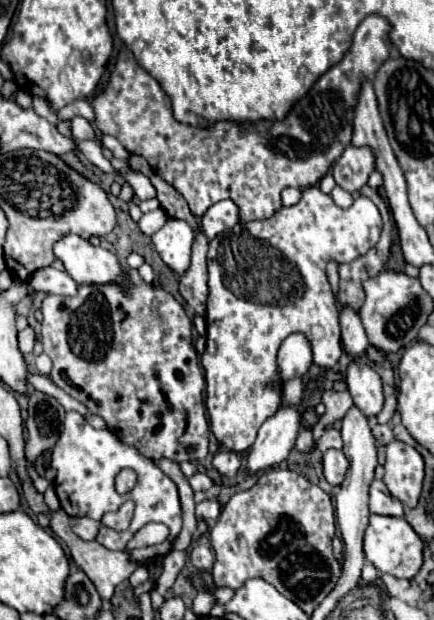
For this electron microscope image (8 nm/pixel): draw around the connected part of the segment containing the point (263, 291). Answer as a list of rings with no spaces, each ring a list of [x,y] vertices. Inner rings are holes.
[[[317,185],[309,187],[303,191],[301,195],[301,201],[293,207],[281,207],[273,217],[269,219],[263,219],[263,221],[253,221],[253,223],[245,223],[245,225],[237,225],[235,229],[231,231],[225,231],[225,233],[219,233],[215,239],[209,241],[209,299],[207,299],[207,313],[205,313],[205,319],[207,319],[207,351],[201,355],[201,365],[205,369],[205,383],[207,383],[207,411],[209,411],[209,421],[211,421],[211,431],[213,435],[217,437],[217,441],[229,449],[229,451],[235,451],[235,453],[243,453],[247,451],[253,443],[255,443],[255,437],[257,437],[257,431],[261,427],[261,423],[275,415],[277,409],[281,407],[281,387],[279,387],[279,371],[277,371],[277,349],[279,345],[283,343],[283,339],[289,335],[289,333],[295,333],[295,331],[301,331],[307,335],[309,343],[313,345],[313,361],[317,365],[323,365],[325,369],[333,367],[339,357],[341,357],[341,339],[339,339],[339,323],[337,323],[337,301],[331,293],[331,287],[329,287],[329,281],[327,281],[327,273],[325,273],[325,265],[329,261],[335,261],[335,263],[347,263],[349,257],[361,257],[365,255],[377,241],[379,241],[379,233],[381,233],[381,227],[383,227],[383,221],[381,221],[381,215],[379,215],[379,209],[375,207],[375,203],[367,197],[357,197],[353,201],[353,205],[349,209],[341,209],[333,203],[333,199],[329,195],[325,195]]]

